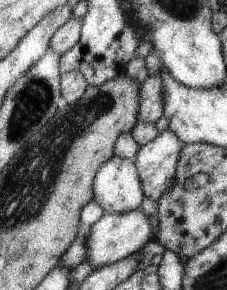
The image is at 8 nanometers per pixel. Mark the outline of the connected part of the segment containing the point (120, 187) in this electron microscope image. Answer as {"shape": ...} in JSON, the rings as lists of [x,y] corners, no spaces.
{"shape":[[[114,156],[96,175],[93,200],[107,213],[140,210],[144,197],[138,167],[131,160]]]}

